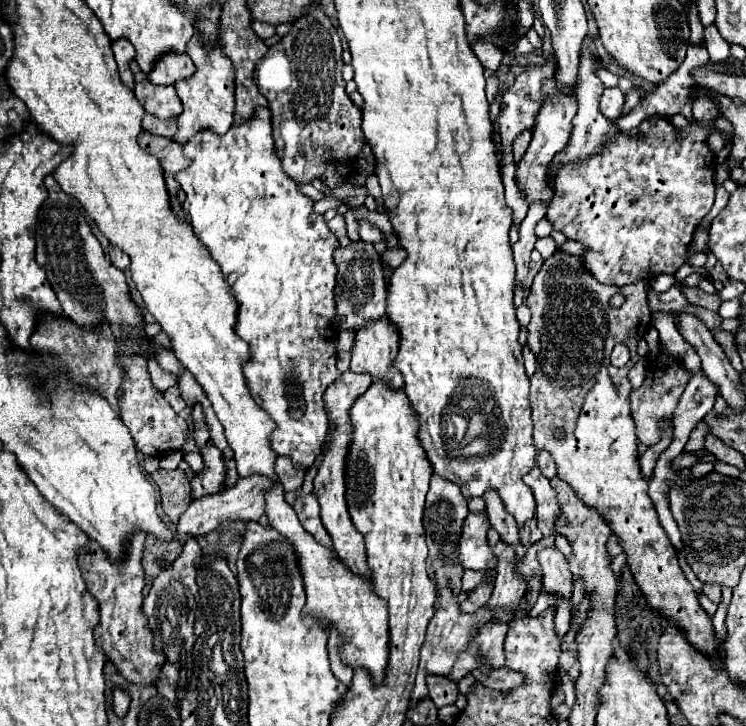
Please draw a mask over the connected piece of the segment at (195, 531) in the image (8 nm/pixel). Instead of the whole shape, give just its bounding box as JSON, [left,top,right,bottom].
[176,474,272,544]

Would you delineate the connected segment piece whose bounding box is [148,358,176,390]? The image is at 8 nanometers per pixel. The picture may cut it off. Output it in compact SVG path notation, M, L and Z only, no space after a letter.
M148 358L148 370L150 370L150 376L152 376L152 382L158 390L168 390L170 386L176 384L176 376L172 376L170 372L164 372L160 368L160 364L156 364L154 358Z

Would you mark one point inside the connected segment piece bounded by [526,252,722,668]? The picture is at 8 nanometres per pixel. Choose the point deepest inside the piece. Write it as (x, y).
(573, 329)

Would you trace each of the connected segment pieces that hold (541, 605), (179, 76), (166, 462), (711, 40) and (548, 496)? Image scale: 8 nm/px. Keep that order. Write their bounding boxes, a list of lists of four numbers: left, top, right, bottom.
[[529,591,556,617],[148,54,196,86],[160,452,182,470],[704,24,730,64],[524,466,558,536]]

